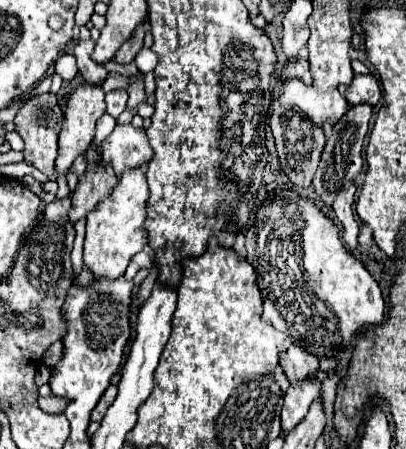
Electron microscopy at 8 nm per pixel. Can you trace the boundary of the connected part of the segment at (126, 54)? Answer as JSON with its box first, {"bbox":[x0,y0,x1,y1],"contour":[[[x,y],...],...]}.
{"bbox":[113,27,143,65],"contour":[[[137,27],[137,31],[133,33],[133,37],[117,51],[117,55],[113,57],[113,61],[115,63],[121,63],[121,65],[127,65],[127,63],[131,63],[133,59],[135,59],[135,55],[141,51],[141,47],[143,47],[143,27]]]}

